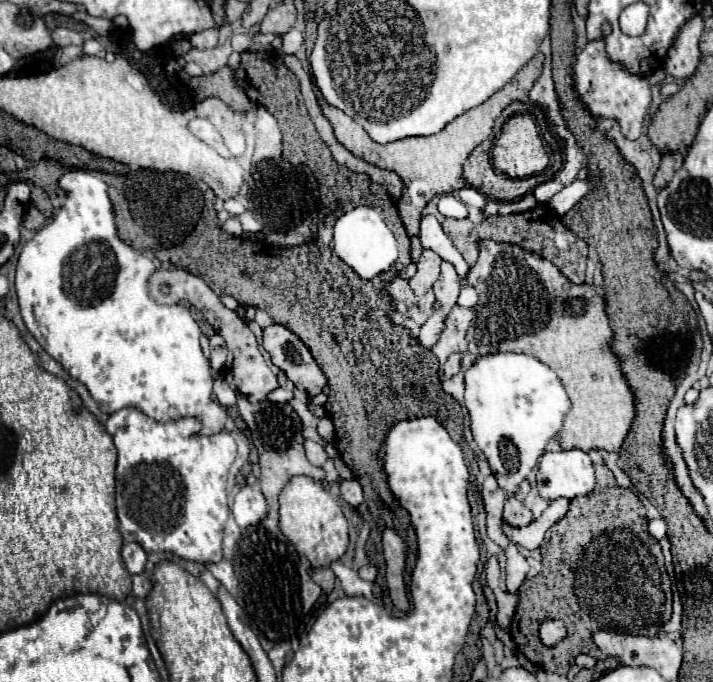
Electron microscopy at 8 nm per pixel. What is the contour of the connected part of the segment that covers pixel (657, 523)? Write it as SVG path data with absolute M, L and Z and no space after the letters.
M657 517L657 519L649 519L649 521L647 521L647 525L649 525L649 533L651 533L655 539L665 537L667 523L665 523L661 517Z

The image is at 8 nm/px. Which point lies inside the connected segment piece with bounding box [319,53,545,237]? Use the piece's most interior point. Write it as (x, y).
(430, 166)

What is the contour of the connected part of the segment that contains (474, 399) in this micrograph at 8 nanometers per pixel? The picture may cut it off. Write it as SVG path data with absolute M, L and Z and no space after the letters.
M489 353L477 357L475 363L465 369L465 407L469 411L475 443L487 455L503 491L511 495L533 471L539 455L545 453L545 445L561 431L563 419L571 409L571 401L557 373L551 367L545 367L539 359L525 353Z

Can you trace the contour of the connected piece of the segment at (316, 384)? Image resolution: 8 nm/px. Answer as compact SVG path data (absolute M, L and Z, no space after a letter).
M275 323L263 329L263 347L271 355L271 361L283 369L293 385L309 395L317 395L327 385L327 379L313 359L305 343L287 327Z

